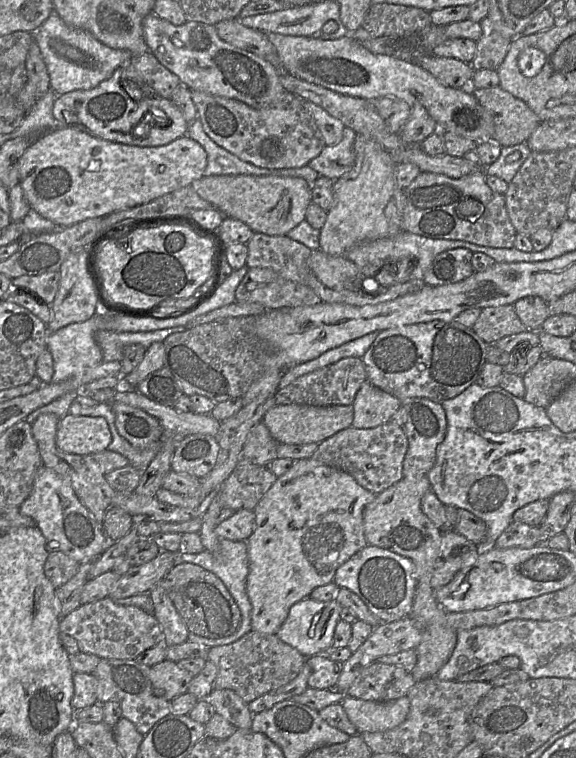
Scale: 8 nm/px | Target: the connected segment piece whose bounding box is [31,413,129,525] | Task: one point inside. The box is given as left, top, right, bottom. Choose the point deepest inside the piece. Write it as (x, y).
(85, 474)

